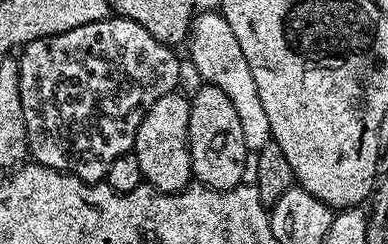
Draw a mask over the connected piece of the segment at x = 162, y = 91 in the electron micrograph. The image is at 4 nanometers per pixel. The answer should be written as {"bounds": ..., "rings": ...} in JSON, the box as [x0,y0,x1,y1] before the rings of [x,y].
{"bounds":[19,17,180,183],"rings":[[[109,17],[102,21],[94,21],[90,25],[82,25],[78,29],[70,29],[66,33],[58,33],[41,39],[30,39],[23,44],[19,52],[20,61],[20,92],[22,93],[22,117],[26,117],[26,137],[28,138],[28,154],[35,162],[43,167],[49,167],[55,171],[65,171],[79,179],[85,179],[88,183],[99,183],[105,178],[114,161],[118,157],[129,154],[136,146],[136,134],[138,125],[142,125],[142,117],[158,101],[158,97],[166,97],[177,90],[180,83],[180,59],[175,55],[169,44],[158,41],[158,37],[150,37],[142,25],[138,25],[129,19]]]}

